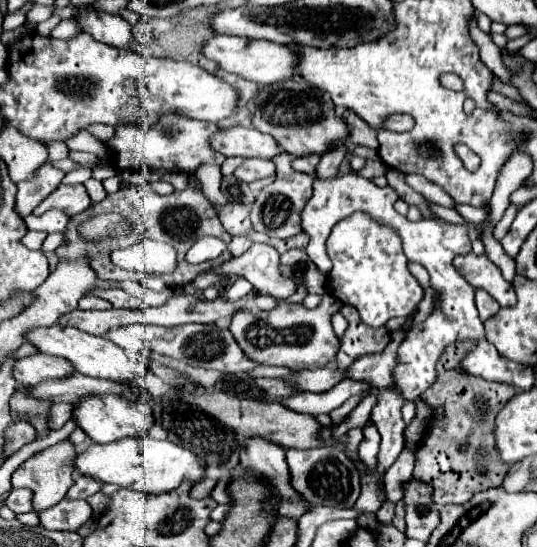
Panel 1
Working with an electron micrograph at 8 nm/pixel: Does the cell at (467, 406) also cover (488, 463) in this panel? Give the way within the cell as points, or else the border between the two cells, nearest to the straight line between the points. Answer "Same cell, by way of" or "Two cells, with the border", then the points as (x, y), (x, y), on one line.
Same cell, by way of (478, 434)

